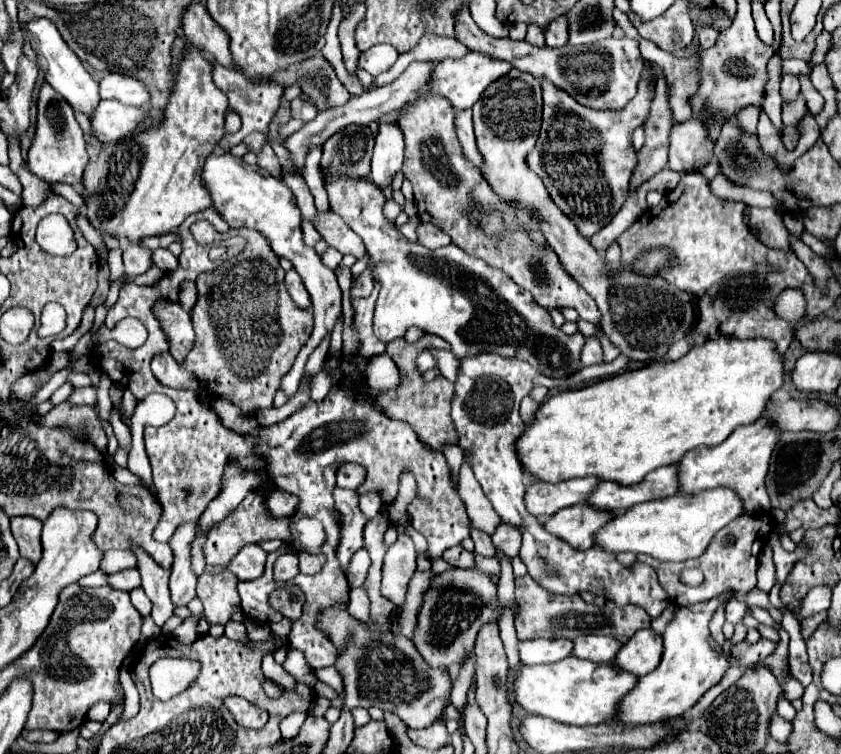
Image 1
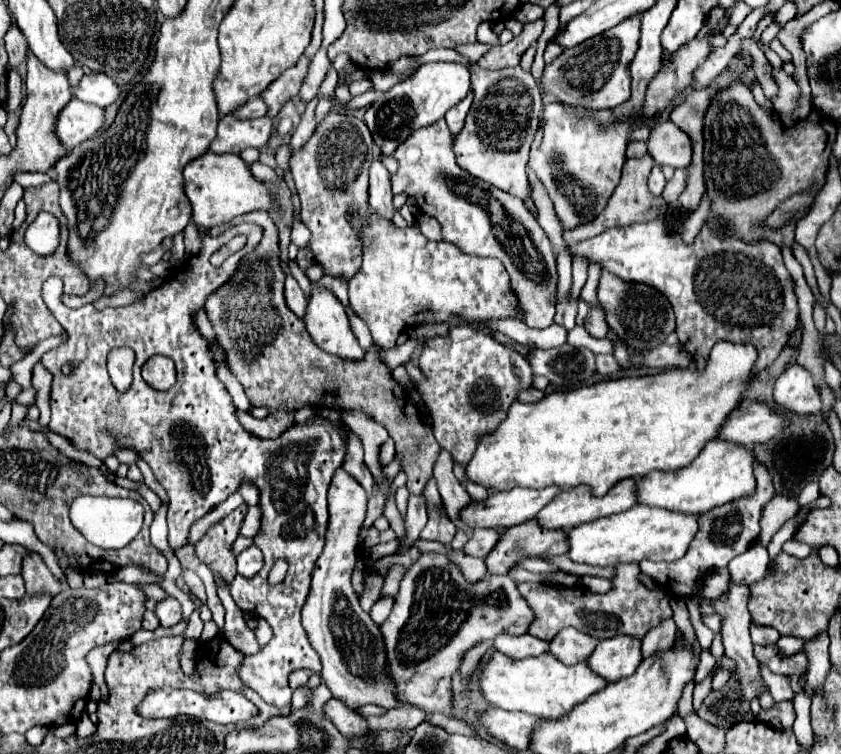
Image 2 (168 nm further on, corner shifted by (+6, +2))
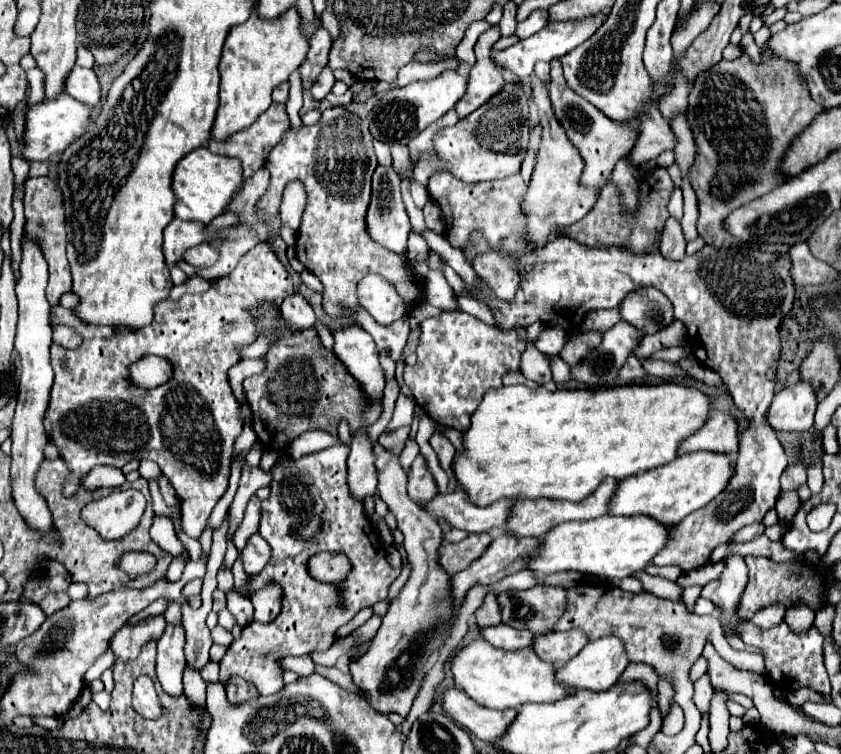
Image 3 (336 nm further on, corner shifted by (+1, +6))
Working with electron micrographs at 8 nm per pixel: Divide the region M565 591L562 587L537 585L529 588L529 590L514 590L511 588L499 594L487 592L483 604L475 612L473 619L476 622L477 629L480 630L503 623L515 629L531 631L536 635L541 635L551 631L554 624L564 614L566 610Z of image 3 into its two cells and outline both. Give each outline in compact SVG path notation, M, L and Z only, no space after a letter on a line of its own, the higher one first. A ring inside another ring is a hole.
M537 585L529 590L505 590L496 594L496 600L501 613L501 623L515 629L534 632L541 635L551 631L552 627L566 610L566 593L562 587Z
M487 592L483 604L475 612L473 619L476 622L477 629L480 630L501 623L501 613L496 600L496 594Z

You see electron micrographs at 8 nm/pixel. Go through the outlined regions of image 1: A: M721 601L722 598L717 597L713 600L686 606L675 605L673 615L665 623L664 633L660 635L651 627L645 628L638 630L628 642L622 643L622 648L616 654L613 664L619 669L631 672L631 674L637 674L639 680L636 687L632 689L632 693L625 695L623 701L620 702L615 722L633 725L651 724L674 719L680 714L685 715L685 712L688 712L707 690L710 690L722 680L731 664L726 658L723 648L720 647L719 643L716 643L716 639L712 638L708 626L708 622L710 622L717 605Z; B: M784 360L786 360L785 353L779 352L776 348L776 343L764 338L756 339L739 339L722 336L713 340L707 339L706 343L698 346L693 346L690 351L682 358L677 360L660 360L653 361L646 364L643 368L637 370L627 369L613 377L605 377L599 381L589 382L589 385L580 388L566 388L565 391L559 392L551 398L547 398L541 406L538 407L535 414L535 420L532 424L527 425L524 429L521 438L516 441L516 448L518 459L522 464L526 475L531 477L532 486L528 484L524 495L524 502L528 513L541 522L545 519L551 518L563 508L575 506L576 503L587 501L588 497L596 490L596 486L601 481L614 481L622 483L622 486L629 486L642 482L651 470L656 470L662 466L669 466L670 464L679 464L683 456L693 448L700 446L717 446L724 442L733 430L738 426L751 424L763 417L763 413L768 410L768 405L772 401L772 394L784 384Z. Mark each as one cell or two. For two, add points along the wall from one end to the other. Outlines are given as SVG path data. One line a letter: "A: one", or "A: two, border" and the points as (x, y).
A: two, border (661, 634), (662, 653), (660, 661), (651, 671), (639, 677)
B: two, border (534, 480), (556, 483), (570, 477), (594, 474), (600, 481)

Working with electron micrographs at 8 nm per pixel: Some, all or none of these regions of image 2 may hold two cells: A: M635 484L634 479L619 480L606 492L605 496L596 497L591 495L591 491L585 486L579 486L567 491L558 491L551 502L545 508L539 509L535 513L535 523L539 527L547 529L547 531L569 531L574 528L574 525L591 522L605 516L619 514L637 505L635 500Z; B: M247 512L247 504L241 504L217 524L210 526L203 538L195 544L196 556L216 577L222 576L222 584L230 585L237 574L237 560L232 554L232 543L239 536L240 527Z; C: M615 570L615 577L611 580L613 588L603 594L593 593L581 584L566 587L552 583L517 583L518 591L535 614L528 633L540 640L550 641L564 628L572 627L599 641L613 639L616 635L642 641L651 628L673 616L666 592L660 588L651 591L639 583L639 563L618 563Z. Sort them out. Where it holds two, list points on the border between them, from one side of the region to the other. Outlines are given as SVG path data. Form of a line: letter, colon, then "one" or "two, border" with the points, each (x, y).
A: one
B: one
C: one

